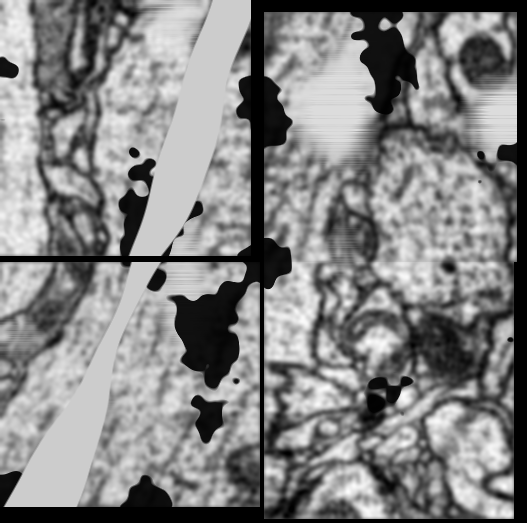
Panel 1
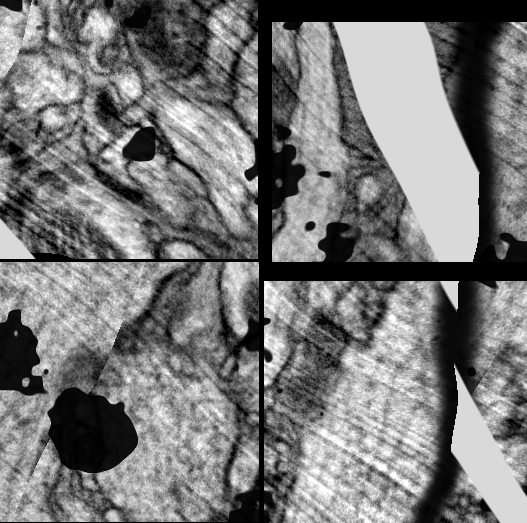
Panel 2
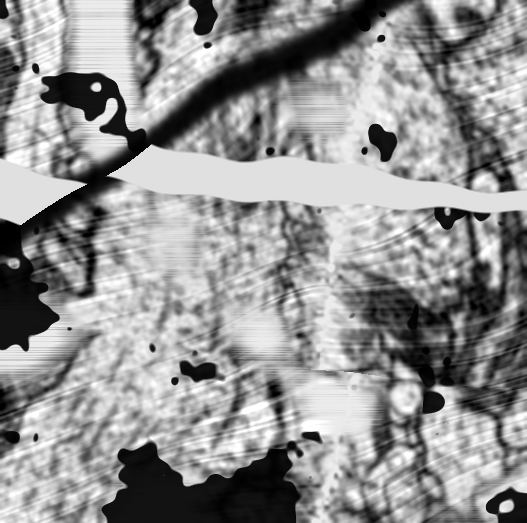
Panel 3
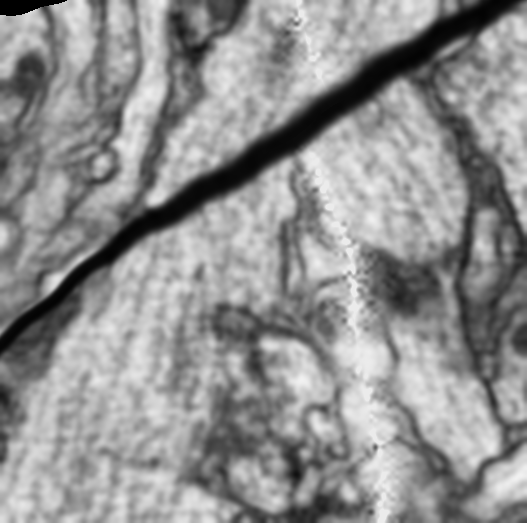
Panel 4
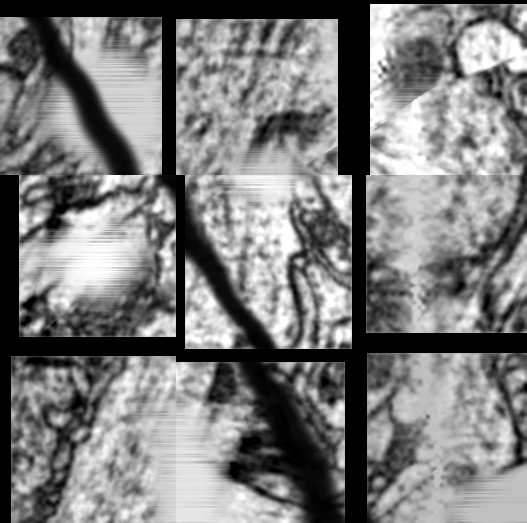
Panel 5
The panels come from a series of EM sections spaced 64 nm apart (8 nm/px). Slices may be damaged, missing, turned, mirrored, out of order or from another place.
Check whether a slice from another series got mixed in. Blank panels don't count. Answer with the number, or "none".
none

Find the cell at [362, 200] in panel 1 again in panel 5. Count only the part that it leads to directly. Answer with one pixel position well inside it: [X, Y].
[306, 194]

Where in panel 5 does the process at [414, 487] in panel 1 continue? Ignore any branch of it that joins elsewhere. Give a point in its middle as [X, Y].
[410, 521]

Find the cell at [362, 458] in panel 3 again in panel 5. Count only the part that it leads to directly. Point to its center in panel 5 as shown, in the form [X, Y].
[376, 439]

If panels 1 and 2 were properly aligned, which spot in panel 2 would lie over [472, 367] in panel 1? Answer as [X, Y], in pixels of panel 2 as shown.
[189, 62]

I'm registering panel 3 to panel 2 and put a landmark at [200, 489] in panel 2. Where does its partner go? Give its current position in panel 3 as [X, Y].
[445, 246]

